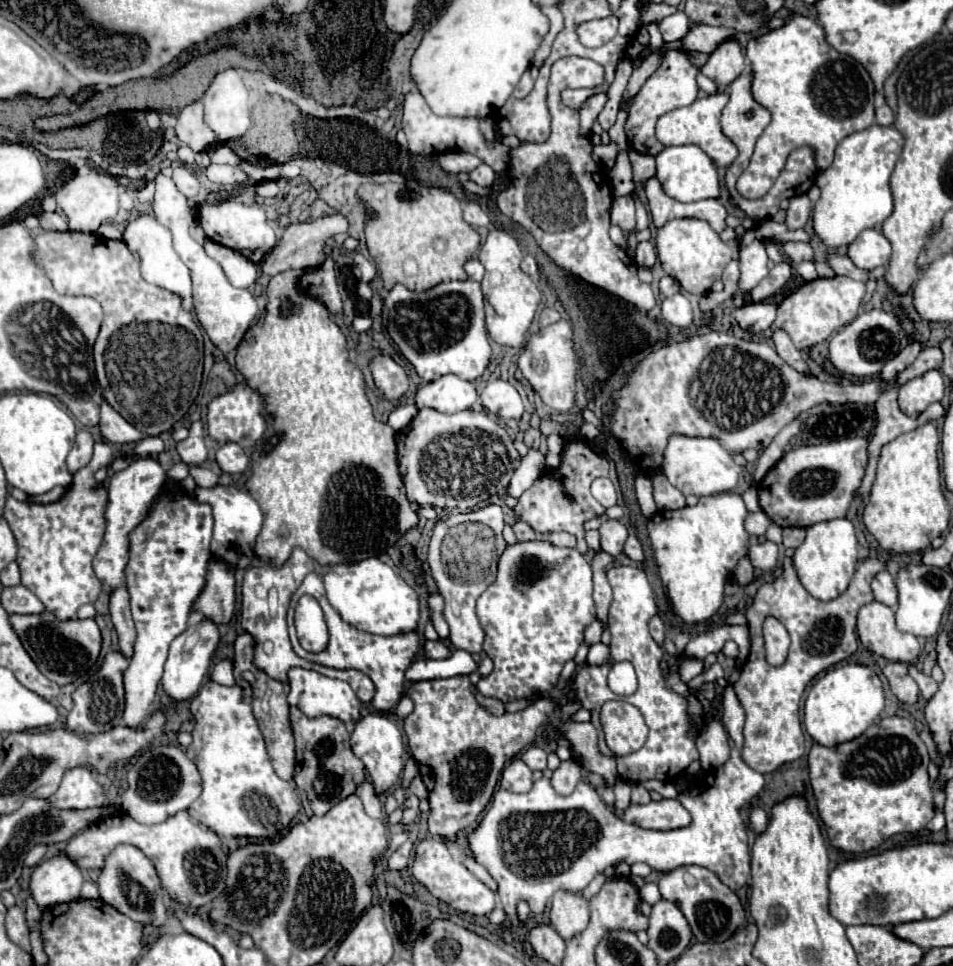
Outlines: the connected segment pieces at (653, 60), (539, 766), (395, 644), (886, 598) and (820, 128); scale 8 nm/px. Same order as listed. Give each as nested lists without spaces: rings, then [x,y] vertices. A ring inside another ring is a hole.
[[[651,54],[637,70],[633,70],[633,76],[631,76],[631,80],[629,80],[629,86],[627,86],[627,90],[625,90],[625,94],[623,94],[623,98],[625,100],[631,100],[637,92],[639,92],[639,88],[645,84],[645,80],[657,70],[657,66],[659,66],[659,54]]]
[[[531,746],[523,756],[521,760],[531,768],[531,770],[545,770],[547,768],[547,752],[543,748],[537,748],[537,746]]]
[[[311,572],[307,574],[307,578],[303,580],[303,584],[297,588],[297,592],[293,594],[291,598],[291,604],[289,604],[289,614],[287,614],[287,624],[289,624],[289,636],[291,636],[291,644],[295,648],[295,654],[299,654],[301,658],[309,660],[309,662],[315,662],[315,664],[323,664],[329,668],[339,668],[339,670],[345,670],[345,668],[355,668],[363,674],[367,674],[373,684],[375,684],[375,700],[371,702],[377,710],[385,712],[385,710],[391,710],[397,706],[401,694],[403,694],[403,684],[405,684],[405,670],[409,668],[411,660],[415,658],[419,646],[423,644],[423,636],[421,632],[417,630],[411,630],[411,632],[405,632],[405,634],[395,634],[395,636],[379,636],[379,634],[369,634],[365,630],[357,630],[355,626],[343,622],[343,618],[339,616],[339,612],[329,604],[327,596],[325,596],[325,588],[323,588],[323,578],[317,574],[317,572]],[[303,594],[311,594],[319,600],[323,612],[325,612],[325,622],[329,626],[329,644],[323,652],[319,654],[311,654],[311,652],[305,652],[299,642],[297,642],[297,636],[293,636],[293,610],[295,610],[295,604],[297,600],[303,596]]]
[[[887,570],[879,572],[879,574],[873,578],[871,590],[873,590],[877,602],[887,604],[889,608],[895,608],[895,606],[897,606],[899,592],[897,592],[897,586],[895,586],[895,578],[893,578]]]
[[[795,14],[783,28],[755,36],[745,54],[755,72],[753,98],[771,112],[771,124],[757,140],[749,168],[737,180],[739,194],[755,200],[769,192],[787,156],[797,148],[813,148],[815,166],[829,168],[835,146],[845,136],[873,124],[875,90],[869,72],[851,56],[837,52],[827,42],[825,30],[807,16]]]

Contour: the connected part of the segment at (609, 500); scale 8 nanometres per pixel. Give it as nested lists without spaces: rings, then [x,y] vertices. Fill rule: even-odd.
[[[597,478],[591,484],[591,492],[597,498],[597,502],[601,502],[605,508],[617,504],[617,492],[615,492],[615,486],[609,478]]]

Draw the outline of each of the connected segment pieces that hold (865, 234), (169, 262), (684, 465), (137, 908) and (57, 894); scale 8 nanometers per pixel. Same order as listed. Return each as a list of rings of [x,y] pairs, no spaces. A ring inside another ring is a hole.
[[[863,230],[849,246],[847,256],[861,270],[873,270],[885,266],[891,258],[891,244],[879,230]]]
[[[143,214],[143,216],[139,216],[139,218],[135,218],[133,222],[127,224],[125,234],[123,234],[123,242],[129,246],[129,250],[133,254],[139,254],[143,278],[147,282],[155,284],[155,286],[161,286],[161,288],[167,288],[171,292],[181,294],[183,308],[191,310],[193,302],[191,302],[191,278],[189,278],[189,270],[181,262],[179,254],[175,254],[175,248],[173,248],[173,242],[171,242],[171,232],[165,226],[161,226],[155,216]]]
[[[671,434],[663,452],[661,470],[675,488],[679,488],[683,494],[695,496],[733,490],[741,474],[741,468],[733,462],[733,456],[729,456],[729,452],[719,444],[717,438],[691,438],[683,434]]]
[[[119,844],[111,854],[107,854],[105,866],[99,874],[99,898],[139,924],[161,926],[169,920],[157,870],[151,860],[131,844]]]
[[[57,854],[35,866],[29,880],[29,890],[35,904],[45,910],[47,906],[67,904],[79,898],[81,884],[81,870],[67,856]]]

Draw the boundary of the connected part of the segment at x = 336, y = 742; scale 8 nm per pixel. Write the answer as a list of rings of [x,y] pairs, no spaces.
[[[291,708],[291,728],[295,734],[297,744],[297,766],[295,766],[295,784],[299,790],[307,792],[311,802],[311,810],[317,816],[329,812],[335,804],[343,798],[355,794],[357,786],[365,782],[365,766],[363,762],[351,752],[349,732],[345,724],[333,716],[319,716],[309,718],[299,708]]]

